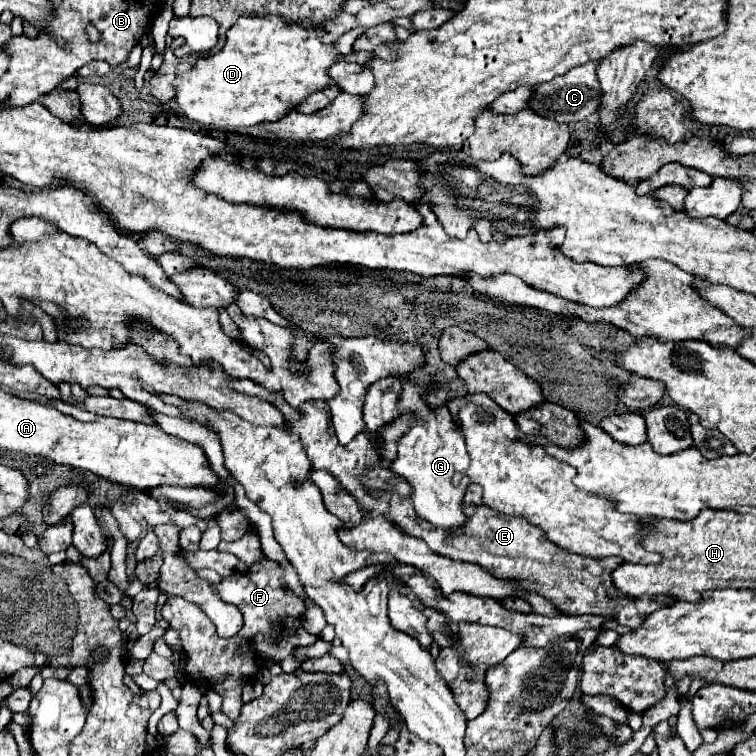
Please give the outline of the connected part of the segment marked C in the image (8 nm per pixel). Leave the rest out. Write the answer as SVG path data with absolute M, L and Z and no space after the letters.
M588 62L566 72L564 76L552 78L550 82L538 86L530 102L530 108L534 108L534 112L542 114L544 118L554 118L556 122L574 122L574 120L578 122L588 118L590 114L598 112L602 102L602 90L600 90L596 70L598 70L598 62Z

